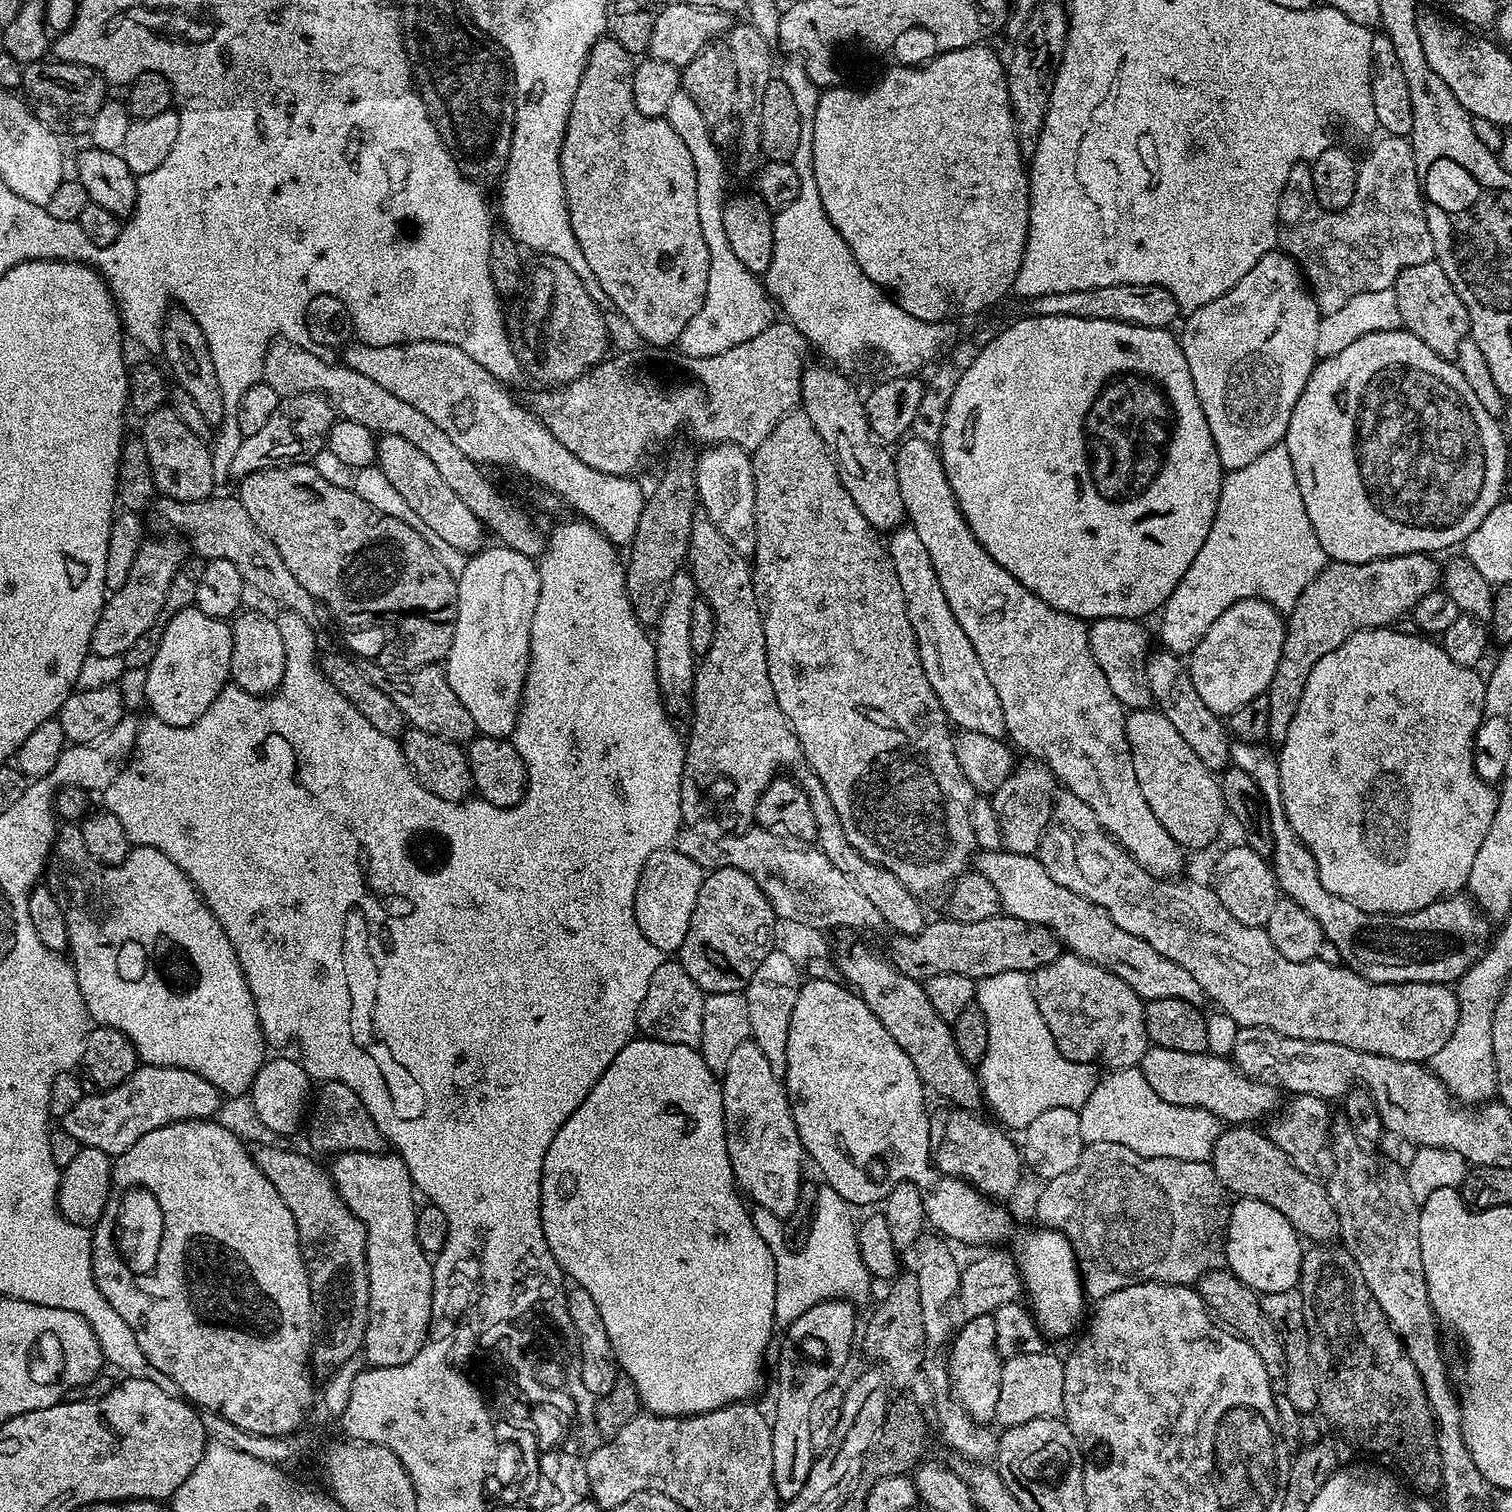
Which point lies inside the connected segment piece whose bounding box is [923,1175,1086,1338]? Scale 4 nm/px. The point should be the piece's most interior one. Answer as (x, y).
(1049, 1274)

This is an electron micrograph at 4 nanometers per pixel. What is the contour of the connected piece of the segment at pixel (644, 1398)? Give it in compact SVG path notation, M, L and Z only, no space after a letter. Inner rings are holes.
M649 1038L629 1040L622 1050L618 1050L578 1110L574 1110L558 1134L554 1134L554 1142L550 1142L546 1150L540 1174L540 1221L548 1250L561 1273L594 1298L619 1371L636 1387L641 1405L653 1416L700 1416L728 1404L751 1401L752 1395L764 1384L764 1351L772 1340L772 1326L776 1322L775 1258L772 1247L756 1229L753 1214L744 1209L740 1198L726 1154L724 1107L718 1080L695 1047L670 1045Z

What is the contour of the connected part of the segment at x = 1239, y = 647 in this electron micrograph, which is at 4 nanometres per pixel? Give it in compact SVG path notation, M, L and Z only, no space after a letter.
M1259 598L1238 601L1232 610L1227 611L1227 614L1222 614L1214 620L1206 634L1189 653L1188 682L1194 686L1195 692L1210 711L1222 718L1230 716L1234 710L1238 710L1254 697L1263 695L1267 691L1277 670L1286 632L1283 617L1269 603Z

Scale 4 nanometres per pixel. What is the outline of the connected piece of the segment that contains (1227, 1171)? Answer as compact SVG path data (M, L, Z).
M1234 1126L1220 1134L1210 1157L1215 1179L1237 1197L1260 1200L1276 1208L1303 1239L1324 1244L1325 1237L1340 1228L1327 1190L1313 1175L1296 1168L1263 1131L1256 1130L1250 1126Z

